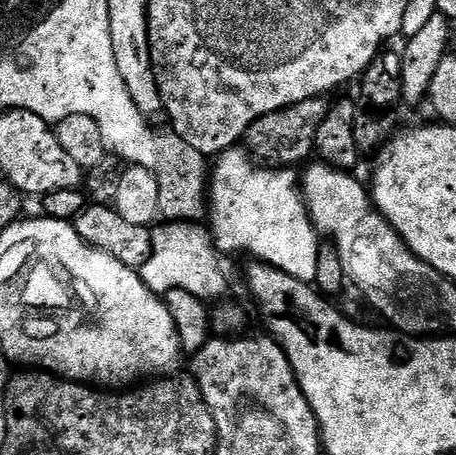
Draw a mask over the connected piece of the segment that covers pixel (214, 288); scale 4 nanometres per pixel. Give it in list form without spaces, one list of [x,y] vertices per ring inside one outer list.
[[[168,223],[155,226],[151,233],[153,235],[153,251],[149,256],[148,262],[141,266],[139,274],[142,282],[159,295],[167,295],[171,289],[174,291],[184,291],[187,296],[199,300],[203,303],[214,303],[219,299],[225,298],[228,291],[228,279],[222,271],[218,259],[219,252],[215,247],[213,236],[205,226],[198,226],[194,223]]]

